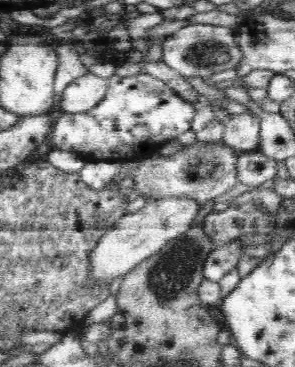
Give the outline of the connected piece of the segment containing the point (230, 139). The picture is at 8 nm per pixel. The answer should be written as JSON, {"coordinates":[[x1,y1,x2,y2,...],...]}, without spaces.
{"coordinates":[[250,111,233,114,224,124,222,144,240,153,254,152,259,145,260,119]]}

